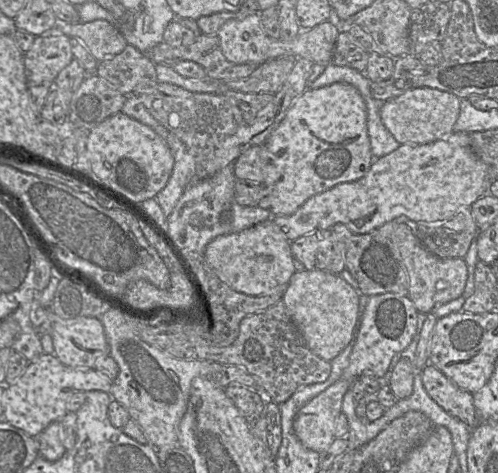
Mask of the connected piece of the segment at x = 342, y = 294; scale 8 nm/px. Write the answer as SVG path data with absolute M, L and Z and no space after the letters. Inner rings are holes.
M322 270L296 271L283 302L305 345L318 357L331 361L350 343L358 318L360 294L339 274Z

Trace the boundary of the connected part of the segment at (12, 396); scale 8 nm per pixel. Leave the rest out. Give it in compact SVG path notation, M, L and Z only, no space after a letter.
M42 354L29 362L24 373L12 384L5 385L3 420L37 437L50 423L60 421L67 413L67 403L77 392L102 391L110 393L113 381L90 368L70 368L54 354Z

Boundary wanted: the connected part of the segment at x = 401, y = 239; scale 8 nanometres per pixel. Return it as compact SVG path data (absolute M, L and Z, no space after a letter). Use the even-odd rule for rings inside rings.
M398 224L392 242L399 251L408 275L408 295L418 312L431 313L436 307L460 297L465 289L468 269L462 258L439 258L428 251L406 224Z

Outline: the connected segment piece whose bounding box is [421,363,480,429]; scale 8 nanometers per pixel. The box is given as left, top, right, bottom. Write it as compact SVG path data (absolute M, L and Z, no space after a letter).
M431 363L424 367L421 376L428 395L448 414L464 422L470 429L479 425L473 394L457 387Z

